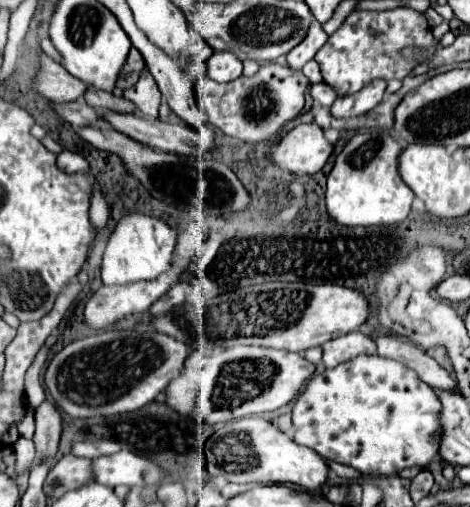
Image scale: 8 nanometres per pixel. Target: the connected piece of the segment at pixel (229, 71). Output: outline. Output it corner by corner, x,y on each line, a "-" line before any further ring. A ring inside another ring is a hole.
215,53
207,63
207,77
217,83
229,83
237,77
241,77
243,65
233,53

